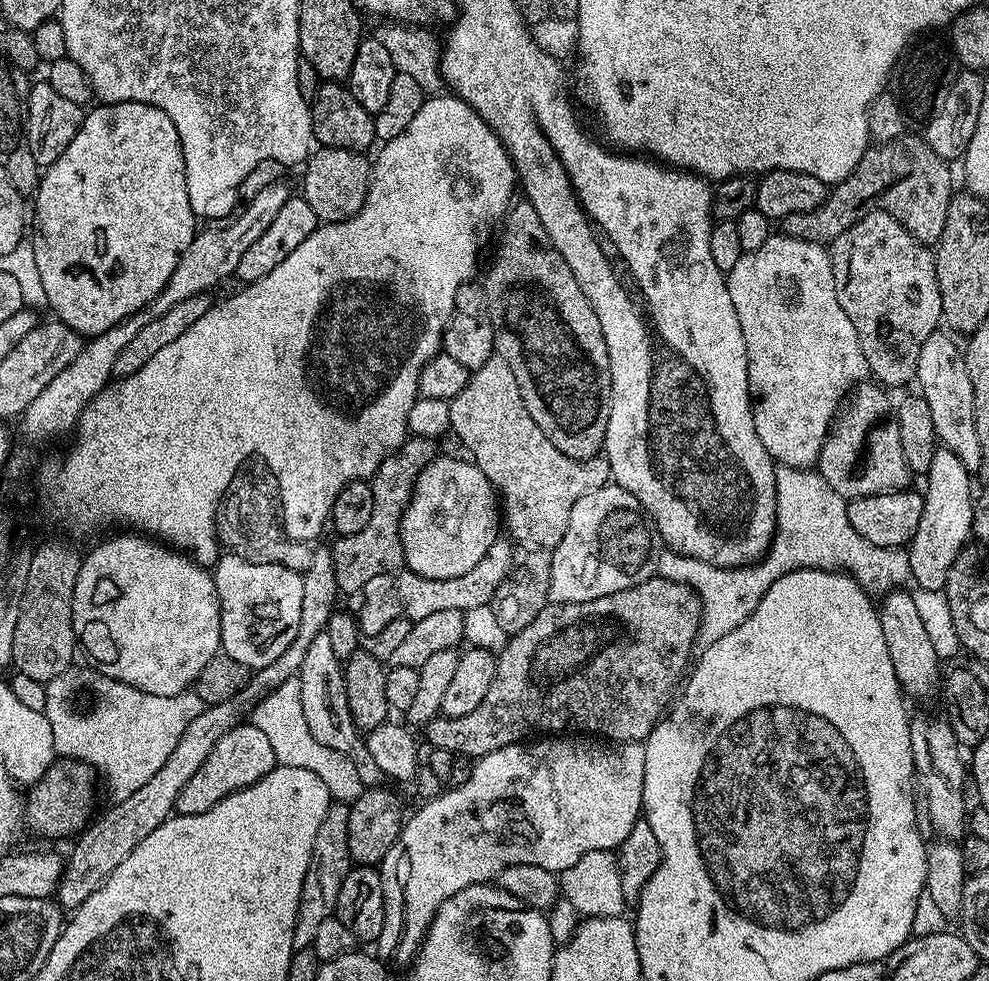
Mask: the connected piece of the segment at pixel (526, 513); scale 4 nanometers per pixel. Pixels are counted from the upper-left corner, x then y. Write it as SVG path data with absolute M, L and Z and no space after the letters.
M493 355L481 368L469 375L467 386L457 394L448 405L450 410L450 428L470 452L472 462L482 470L493 489L499 493L502 520L510 532L509 537L530 550L545 548L551 550L561 541L569 524L570 510L574 502L594 490L603 488L611 479L607 457L592 457L588 460L576 460L558 451L541 428L532 419L520 397L518 382L502 357Z

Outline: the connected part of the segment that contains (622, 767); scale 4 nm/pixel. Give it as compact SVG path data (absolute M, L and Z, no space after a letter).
M560 734L555 738L540 738L537 744L533 742L521 742L511 744L502 750L494 750L486 754L483 758L476 760L476 769L474 774L470 774L467 782L462 782L447 790L441 791L440 795L435 796L433 800L423 801L420 809L412 817L403 821L400 829L400 837L390 846L388 856L381 860L378 865L378 871L382 878L382 890L384 891L384 909L386 918L384 919L384 929L378 941L380 947L379 955L396 955L400 960L411 961L415 957L424 935L428 933L428 928L435 918L440 903L448 896L460 892L462 881L460 881L460 864L469 860L472 865L468 868L468 884L485 883L486 877L495 877L502 869L515 864L529 864L530 866L545 867L550 872L561 874L568 867L574 866L583 855L590 851L606 851L619 849L620 843L630 834L634 822L641 819L644 806L644 771L646 770L646 758L644 757L644 746L640 742L601 742L596 738L573 738L568 734Z

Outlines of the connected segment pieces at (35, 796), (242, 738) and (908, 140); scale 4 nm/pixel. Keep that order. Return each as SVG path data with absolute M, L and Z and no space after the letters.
M60 758L55 762L57 764L49 763L35 781L37 784L33 786L28 796L28 805L24 808L29 826L40 836L66 836L72 831L75 833L87 823L92 808L93 769L79 760Z
M241 722L231 728L218 742L214 742L214 750L198 766L194 778L182 786L182 790L176 799L175 811L181 816L193 816L210 810L222 798L226 798L231 792L237 792L258 783L266 774L270 774L272 768L277 767L274 758L274 749L270 746L266 734L258 730L258 726L251 722Z
M905 134L885 144L873 143L858 166L829 191L828 197L809 212L790 214L782 221L783 235L821 246L831 246L867 212L888 212L919 244L935 245L942 238L946 214L954 195L949 161L944 160L919 135Z

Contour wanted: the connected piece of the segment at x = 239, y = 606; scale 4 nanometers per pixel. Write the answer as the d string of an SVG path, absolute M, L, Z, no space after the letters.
M224 558L214 565L216 597L220 603L220 647L223 655L234 658L249 670L265 668L284 652L284 644L272 644L283 632L291 633L298 626L302 612L303 577L280 564L251 564Z

